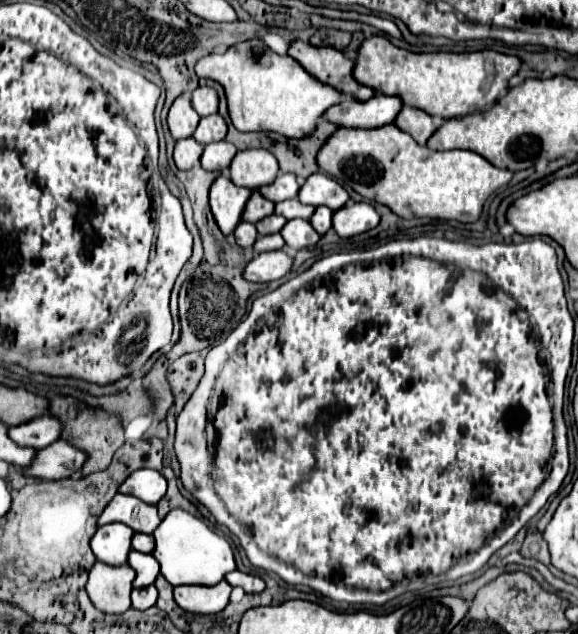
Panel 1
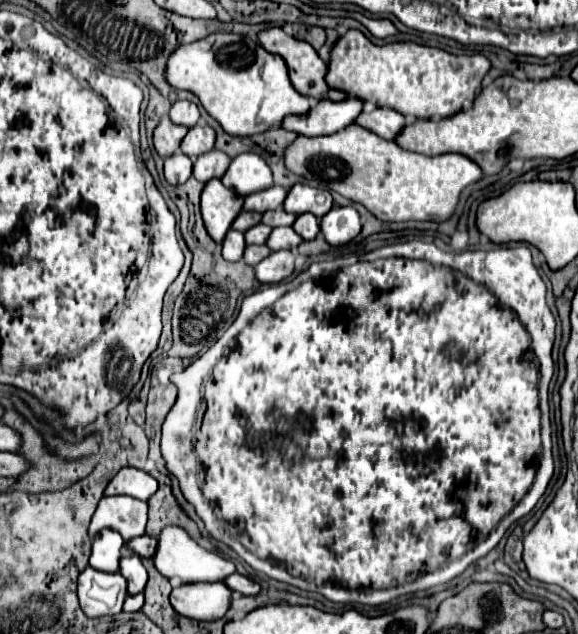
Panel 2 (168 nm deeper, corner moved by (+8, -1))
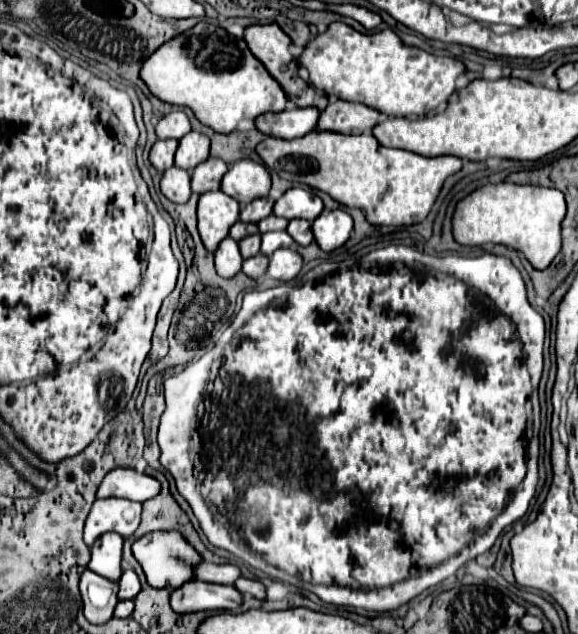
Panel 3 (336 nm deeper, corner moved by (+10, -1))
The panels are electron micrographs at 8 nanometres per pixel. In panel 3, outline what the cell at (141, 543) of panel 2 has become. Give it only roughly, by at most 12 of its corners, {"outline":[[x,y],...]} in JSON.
{"outline":[[151,532],[133,556],[153,588],[179,588],[201,556],[179,532]]}

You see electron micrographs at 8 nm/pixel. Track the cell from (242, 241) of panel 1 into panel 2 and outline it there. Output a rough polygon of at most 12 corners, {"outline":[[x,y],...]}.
{"outline":[[229,230],[223,240],[223,258],[237,262],[245,250],[243,234]]}

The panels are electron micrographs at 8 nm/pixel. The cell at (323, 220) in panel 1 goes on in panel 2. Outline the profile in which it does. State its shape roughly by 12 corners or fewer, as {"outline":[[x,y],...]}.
{"outline":[[313,214],[297,216],[293,228],[303,240],[319,234]]}

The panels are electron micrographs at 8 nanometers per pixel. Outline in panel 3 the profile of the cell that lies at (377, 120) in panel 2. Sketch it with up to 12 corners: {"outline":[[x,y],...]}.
{"outline":[[333,100],[317,130],[367,134],[381,114],[365,104]]}

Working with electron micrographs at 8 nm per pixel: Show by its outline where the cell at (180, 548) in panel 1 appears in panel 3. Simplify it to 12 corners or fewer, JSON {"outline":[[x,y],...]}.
{"outline":[[199,562],[193,576],[213,584],[233,584],[239,568],[233,564]]}

